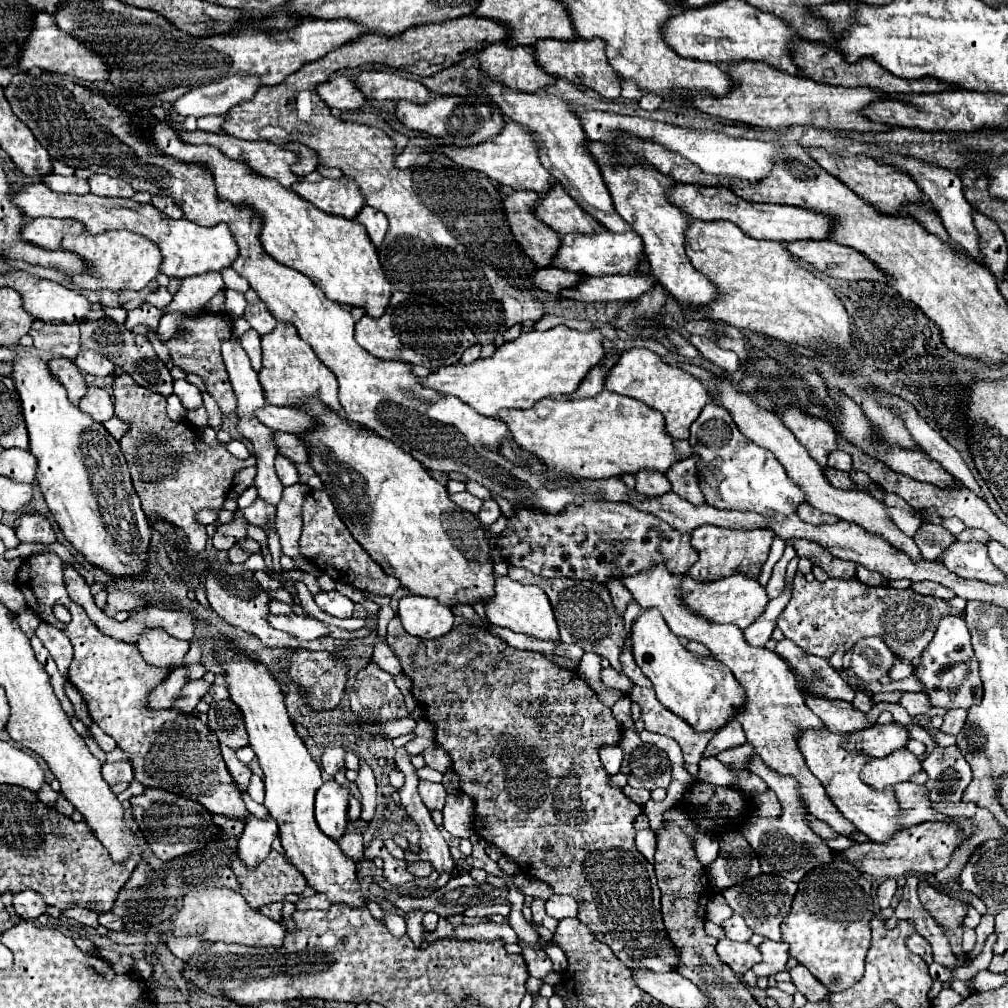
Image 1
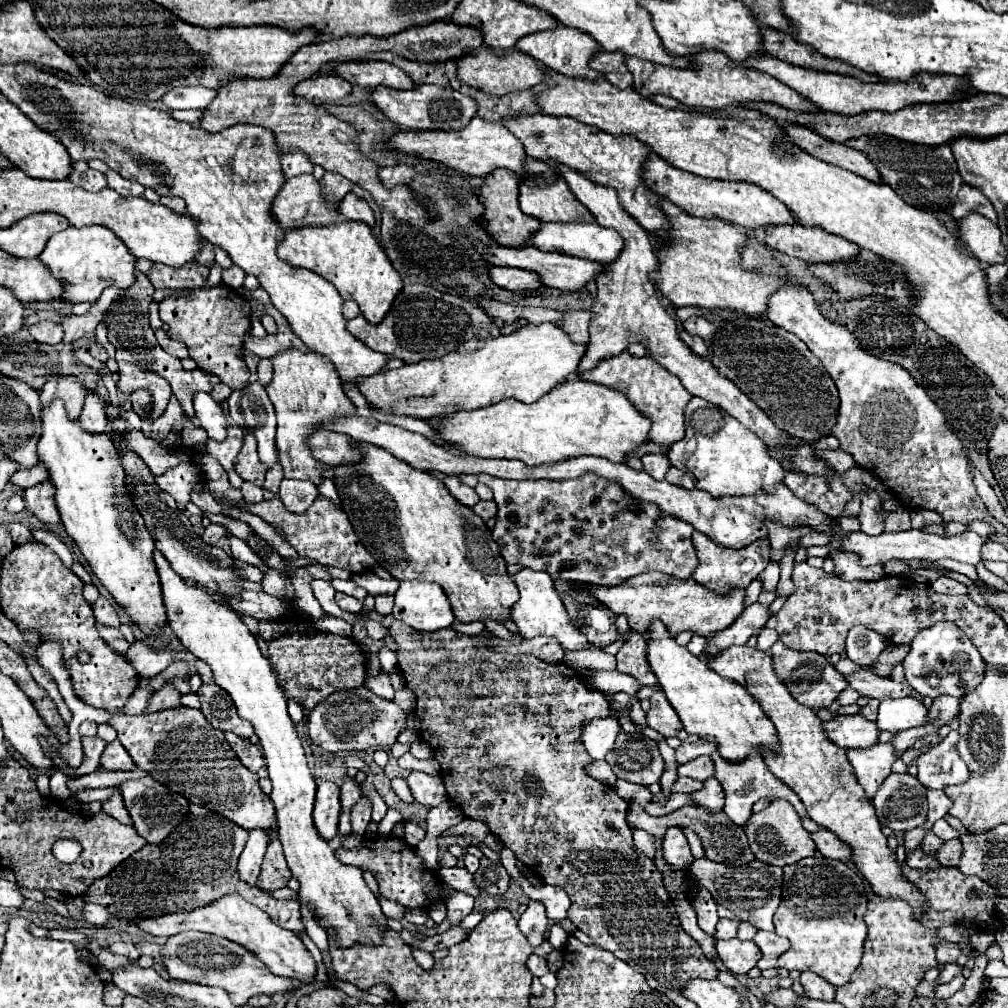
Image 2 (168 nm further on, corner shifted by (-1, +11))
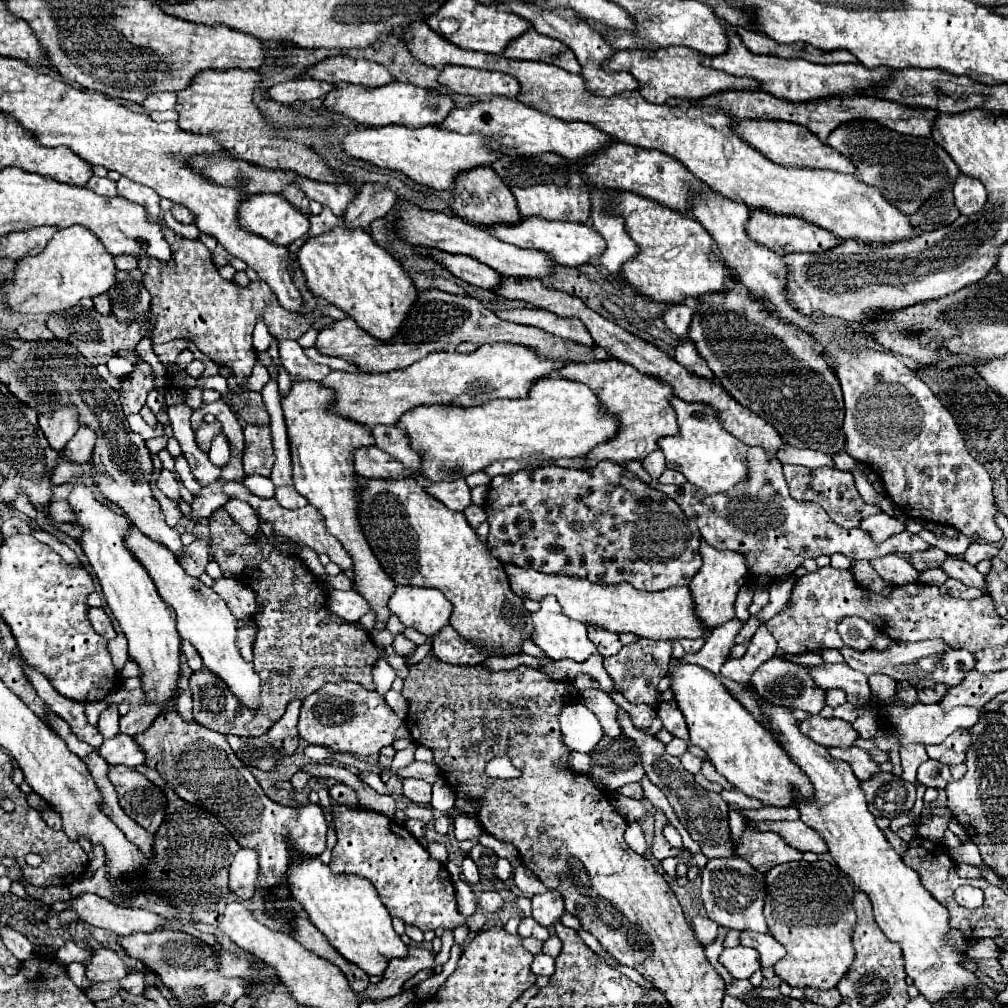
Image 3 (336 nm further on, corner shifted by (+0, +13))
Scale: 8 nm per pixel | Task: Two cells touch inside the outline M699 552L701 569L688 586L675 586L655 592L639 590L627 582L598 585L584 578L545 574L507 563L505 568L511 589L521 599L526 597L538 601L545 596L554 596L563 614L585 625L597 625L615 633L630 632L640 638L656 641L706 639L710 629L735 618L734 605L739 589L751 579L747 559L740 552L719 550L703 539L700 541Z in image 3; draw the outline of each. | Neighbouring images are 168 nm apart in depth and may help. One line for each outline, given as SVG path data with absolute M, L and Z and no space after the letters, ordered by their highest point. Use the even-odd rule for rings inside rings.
M703 539L700 541L699 552L702 559L701 569L693 576L688 587L692 591L696 613L704 623L704 629L713 629L735 618L736 597L739 589L751 581L750 570L747 566L747 559L740 552L727 549L719 550L710 546Z
M505 563L509 585L517 596L531 600L540 600L545 596L554 596L561 611L567 617L593 624L615 633L636 634L640 638L656 641L672 641L675 639L708 638L710 629L704 629L696 613L696 604L688 586L675 586L650 592L639 590L627 582L615 585L598 585L584 578L575 578L557 574L545 574L535 569L519 568Z

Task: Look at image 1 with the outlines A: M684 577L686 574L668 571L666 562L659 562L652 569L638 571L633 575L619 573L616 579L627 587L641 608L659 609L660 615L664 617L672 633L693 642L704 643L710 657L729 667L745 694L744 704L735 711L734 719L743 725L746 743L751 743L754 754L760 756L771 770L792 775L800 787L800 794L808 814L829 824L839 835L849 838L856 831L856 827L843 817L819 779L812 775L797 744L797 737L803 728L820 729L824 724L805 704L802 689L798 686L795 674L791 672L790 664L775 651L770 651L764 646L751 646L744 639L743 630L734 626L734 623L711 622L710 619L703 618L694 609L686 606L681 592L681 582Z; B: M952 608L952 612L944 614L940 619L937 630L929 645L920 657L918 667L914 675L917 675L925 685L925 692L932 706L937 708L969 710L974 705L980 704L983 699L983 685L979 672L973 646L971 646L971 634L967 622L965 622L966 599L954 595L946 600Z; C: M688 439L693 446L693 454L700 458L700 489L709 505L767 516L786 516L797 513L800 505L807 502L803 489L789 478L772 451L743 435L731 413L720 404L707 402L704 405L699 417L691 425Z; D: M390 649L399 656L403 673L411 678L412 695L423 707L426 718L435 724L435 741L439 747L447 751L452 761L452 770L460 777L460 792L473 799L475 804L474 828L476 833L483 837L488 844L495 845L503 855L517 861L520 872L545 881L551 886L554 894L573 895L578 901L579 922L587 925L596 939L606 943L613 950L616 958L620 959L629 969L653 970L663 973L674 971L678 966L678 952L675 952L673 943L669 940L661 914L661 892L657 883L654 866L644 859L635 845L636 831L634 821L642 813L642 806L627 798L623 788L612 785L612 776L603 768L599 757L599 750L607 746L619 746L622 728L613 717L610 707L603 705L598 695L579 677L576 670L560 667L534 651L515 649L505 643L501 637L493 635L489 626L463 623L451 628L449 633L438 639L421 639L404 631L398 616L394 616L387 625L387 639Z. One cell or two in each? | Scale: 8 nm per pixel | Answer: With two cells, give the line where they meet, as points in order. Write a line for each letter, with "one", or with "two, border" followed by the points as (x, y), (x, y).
A: one
B: one
C: one
D: one

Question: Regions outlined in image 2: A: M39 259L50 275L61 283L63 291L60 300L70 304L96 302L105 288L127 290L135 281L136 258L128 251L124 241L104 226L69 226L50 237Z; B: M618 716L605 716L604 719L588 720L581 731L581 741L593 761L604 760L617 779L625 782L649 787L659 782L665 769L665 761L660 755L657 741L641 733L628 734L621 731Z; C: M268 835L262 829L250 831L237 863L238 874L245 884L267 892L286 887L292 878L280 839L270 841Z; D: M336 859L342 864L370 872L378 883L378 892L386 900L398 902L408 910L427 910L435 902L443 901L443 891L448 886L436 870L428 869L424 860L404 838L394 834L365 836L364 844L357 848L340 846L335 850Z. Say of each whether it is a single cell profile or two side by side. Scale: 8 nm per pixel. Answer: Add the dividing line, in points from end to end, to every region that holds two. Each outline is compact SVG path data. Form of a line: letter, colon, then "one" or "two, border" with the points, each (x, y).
A: one
B: two, border (620, 730), (615, 737), (614, 746), (603, 759)
C: two, border (269, 840), (267, 854), (262, 859), (260, 871), (257, 875), (257, 886)
D: one

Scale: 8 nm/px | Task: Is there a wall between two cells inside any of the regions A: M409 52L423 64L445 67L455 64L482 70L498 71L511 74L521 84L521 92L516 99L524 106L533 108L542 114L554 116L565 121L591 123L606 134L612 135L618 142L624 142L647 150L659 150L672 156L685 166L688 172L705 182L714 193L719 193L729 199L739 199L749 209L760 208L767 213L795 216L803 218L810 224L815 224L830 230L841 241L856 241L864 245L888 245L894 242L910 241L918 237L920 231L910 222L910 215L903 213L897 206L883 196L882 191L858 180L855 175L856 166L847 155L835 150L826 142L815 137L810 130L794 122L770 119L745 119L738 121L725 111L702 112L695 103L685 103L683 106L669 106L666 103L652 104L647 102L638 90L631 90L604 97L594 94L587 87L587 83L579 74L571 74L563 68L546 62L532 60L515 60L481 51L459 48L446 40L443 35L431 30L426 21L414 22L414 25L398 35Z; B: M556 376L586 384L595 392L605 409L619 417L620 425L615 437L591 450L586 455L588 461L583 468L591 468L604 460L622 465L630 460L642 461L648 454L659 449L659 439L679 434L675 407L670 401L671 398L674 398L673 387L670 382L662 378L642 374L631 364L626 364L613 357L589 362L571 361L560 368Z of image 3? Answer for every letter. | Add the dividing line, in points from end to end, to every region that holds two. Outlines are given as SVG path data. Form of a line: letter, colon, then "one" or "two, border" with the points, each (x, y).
A: two, border (738, 121), (735, 126), (736, 131), (750, 145), (777, 163), (826, 168), (854, 174)
B: one

